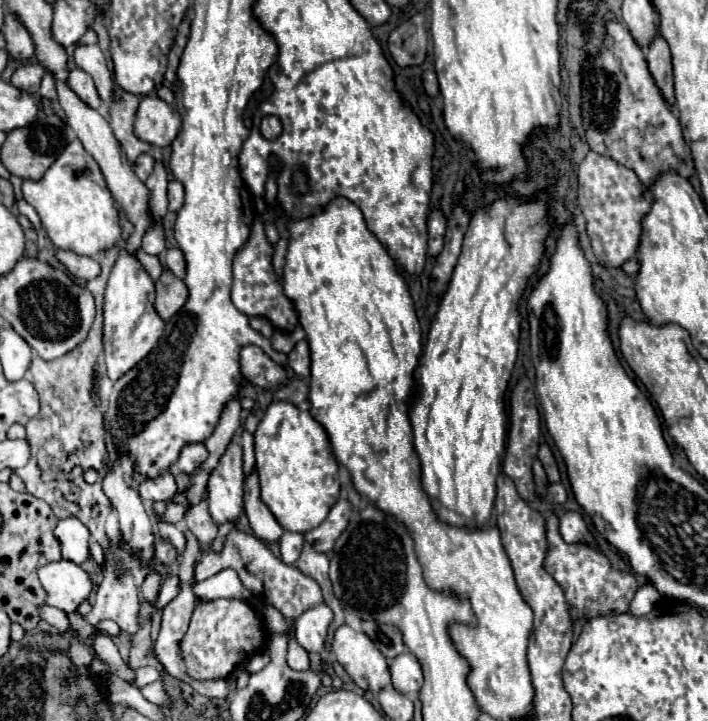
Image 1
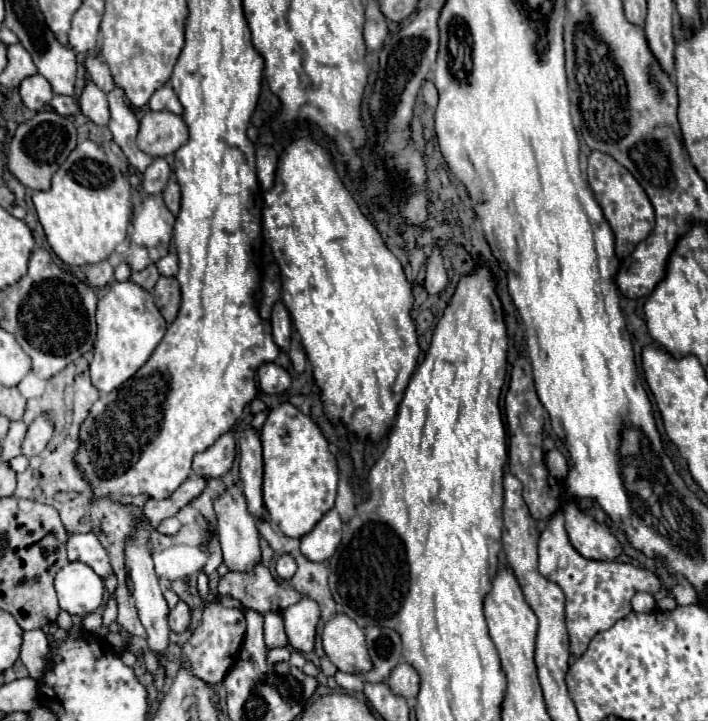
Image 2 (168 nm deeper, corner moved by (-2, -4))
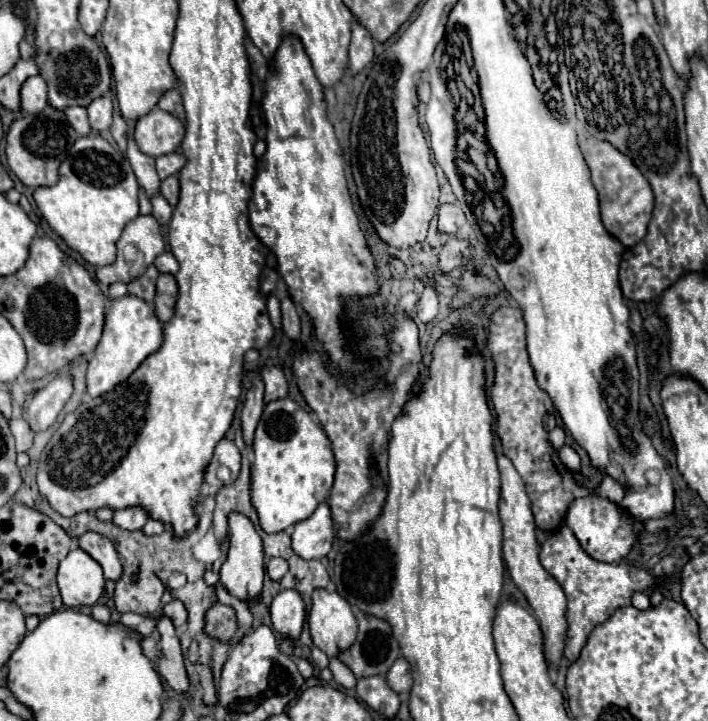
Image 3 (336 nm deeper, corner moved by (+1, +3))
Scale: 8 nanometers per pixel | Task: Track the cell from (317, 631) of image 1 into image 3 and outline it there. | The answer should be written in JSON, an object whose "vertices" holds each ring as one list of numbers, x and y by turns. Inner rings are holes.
{"vertices":[[293,589,281,591,273,599,271,623,281,635,285,635,293,641,297,641,301,637,303,623,305,623,305,603,297,591,293,591]]}

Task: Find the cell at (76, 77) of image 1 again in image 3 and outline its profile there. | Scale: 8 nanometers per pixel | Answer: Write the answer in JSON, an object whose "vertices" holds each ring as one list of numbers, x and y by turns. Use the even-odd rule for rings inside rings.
{"vertices":[[103,95,103,97,97,97,89,103,87,107,87,113,89,113,89,123,91,123,91,129,101,133,105,129,109,129,111,125,111,113,113,113,113,101]]}

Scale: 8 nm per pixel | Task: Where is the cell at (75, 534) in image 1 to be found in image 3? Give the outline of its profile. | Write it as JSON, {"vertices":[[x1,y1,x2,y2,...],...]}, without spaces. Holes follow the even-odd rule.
{"vertices":[[87,531,77,539,77,543,85,553,89,553,103,567,105,579,113,579,113,581,119,579,121,561,119,561,119,555,115,551,115,545,107,537,93,533,93,531]]}

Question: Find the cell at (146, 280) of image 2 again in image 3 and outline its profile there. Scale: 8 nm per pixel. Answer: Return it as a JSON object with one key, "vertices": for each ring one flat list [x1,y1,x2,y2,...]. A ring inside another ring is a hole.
{"vertices":[[149,265,147,271,145,271,141,277,133,279,133,281,127,285,129,293,151,303,151,301,153,301,153,295,155,295,155,279,157,279,157,275,159,275,159,271,155,269,155,265]]}

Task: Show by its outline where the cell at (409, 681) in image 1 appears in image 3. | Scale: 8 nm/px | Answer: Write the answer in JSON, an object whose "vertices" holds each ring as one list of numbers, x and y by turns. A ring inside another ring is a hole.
{"vertices":[[399,657,399,659,393,663,393,667,389,669,389,673,387,673,387,683,389,683,389,687,391,687,395,693,403,693,403,691,409,691,409,689,411,689,411,685,413,685,413,675,411,675,409,663,407,663,403,657]]}

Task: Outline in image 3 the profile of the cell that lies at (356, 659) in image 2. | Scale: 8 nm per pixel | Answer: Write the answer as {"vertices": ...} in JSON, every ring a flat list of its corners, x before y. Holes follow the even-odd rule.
{"vertices":[[313,591,313,607,309,613,309,631,315,647,337,657,357,639,357,621,349,603,339,593]]}

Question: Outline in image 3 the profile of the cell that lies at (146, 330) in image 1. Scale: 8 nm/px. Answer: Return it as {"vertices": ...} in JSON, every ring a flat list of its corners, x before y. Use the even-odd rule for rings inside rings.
{"vertices":[[123,295,109,301,109,309,105,313,103,337,95,349,95,355,87,367,87,393,91,397,99,397,105,391,111,391,117,383,125,381,139,363,159,349,163,341,161,321,155,315,155,309,135,295]]}

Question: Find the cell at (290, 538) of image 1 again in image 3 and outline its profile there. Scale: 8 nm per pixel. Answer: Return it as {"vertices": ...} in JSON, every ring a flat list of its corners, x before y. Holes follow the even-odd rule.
{"vertices":[[271,557,269,561,267,561,267,573,269,573,269,577,273,579,273,581,279,581,285,573,287,573,287,561,285,559,281,559,281,557]]}

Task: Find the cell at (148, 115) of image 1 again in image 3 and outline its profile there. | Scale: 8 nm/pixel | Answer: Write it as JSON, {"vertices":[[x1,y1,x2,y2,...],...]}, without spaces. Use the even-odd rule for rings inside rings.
{"vertices":[[155,107,135,125,135,141,145,155,159,157,173,153,185,135,183,123,171,113]]}

